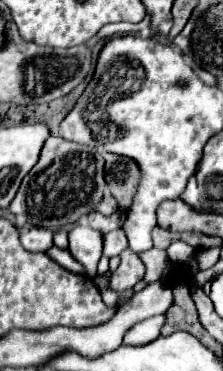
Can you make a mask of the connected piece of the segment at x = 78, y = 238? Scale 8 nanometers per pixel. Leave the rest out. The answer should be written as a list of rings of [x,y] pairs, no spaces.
[[[78,224],[70,230],[68,238],[70,254],[84,266],[86,276],[96,278],[96,264],[102,256],[102,232],[96,232],[86,224]]]

